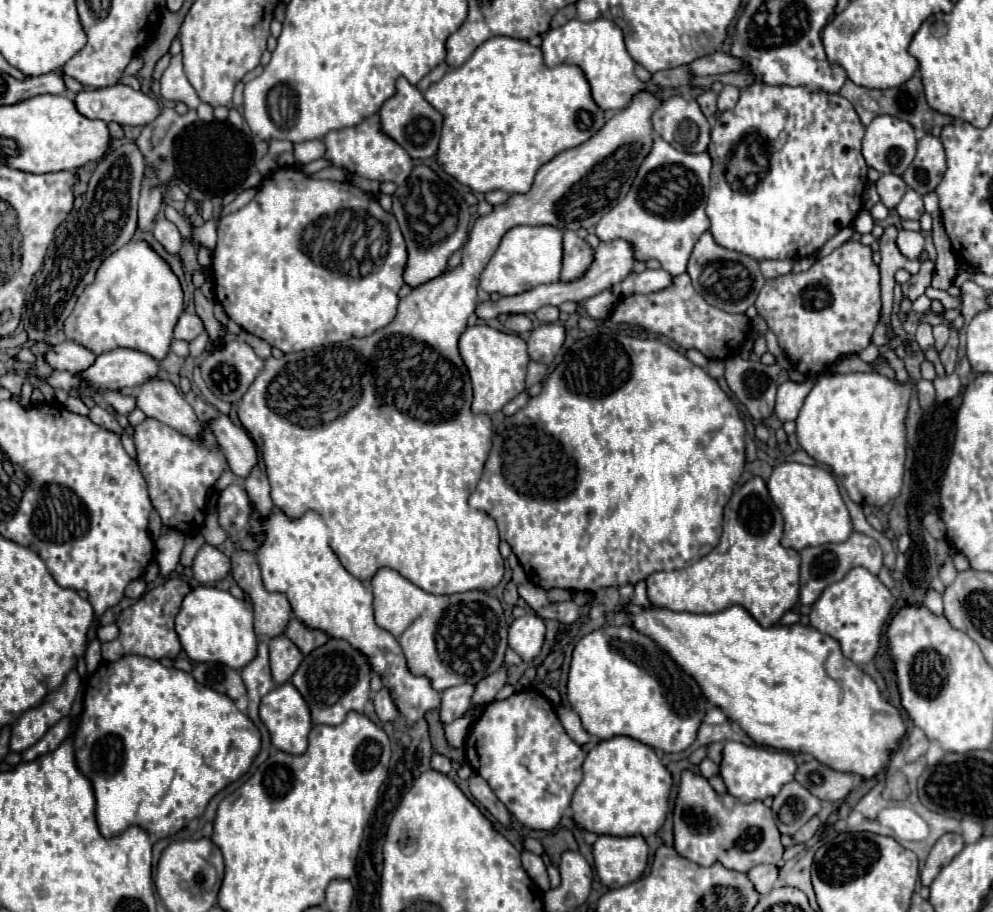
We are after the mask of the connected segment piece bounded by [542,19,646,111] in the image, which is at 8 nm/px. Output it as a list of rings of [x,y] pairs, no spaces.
[[[572,19],[564,27],[550,29],[542,39],[542,55],[546,67],[556,67],[558,63],[578,65],[592,89],[592,99],[602,111],[624,109],[632,95],[646,85],[634,75],[634,59],[628,55],[622,39],[622,29],[610,19],[596,19],[590,23]]]

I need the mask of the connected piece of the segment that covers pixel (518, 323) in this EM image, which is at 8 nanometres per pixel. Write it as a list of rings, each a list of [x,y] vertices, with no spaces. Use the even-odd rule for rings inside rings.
[[[510,315],[508,321],[504,323],[504,327],[512,333],[528,333],[532,331],[532,321],[526,317],[526,315]]]

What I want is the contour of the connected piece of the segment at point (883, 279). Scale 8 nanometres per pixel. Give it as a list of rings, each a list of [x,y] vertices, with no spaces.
[[[888,227],[884,229],[884,235],[878,239],[880,243],[880,255],[882,255],[882,261],[880,261],[880,297],[882,297],[882,309],[880,309],[880,321],[886,325],[888,333],[888,341],[894,339],[894,329],[892,329],[892,323],[890,323],[890,317],[892,317],[892,307],[894,307],[894,273],[898,269],[906,269],[911,275],[915,275],[920,270],[920,261],[906,261],[902,257],[902,253],[898,251],[896,247],[896,233],[898,229],[896,227]]]

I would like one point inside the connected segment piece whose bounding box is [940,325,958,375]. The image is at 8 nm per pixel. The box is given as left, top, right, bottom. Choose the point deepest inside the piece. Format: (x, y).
(948, 355)

